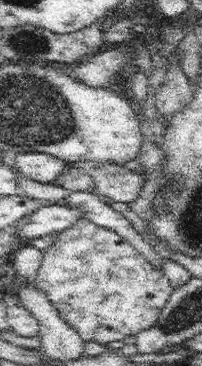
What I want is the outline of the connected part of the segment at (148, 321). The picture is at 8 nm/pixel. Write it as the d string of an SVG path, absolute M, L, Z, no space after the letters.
M79 219L71 228L59 232L55 243L43 251L34 284L47 295L54 308L84 341L94 340L103 345L153 326L174 289L163 271L149 263L130 242L119 233L96 225L89 219Z

